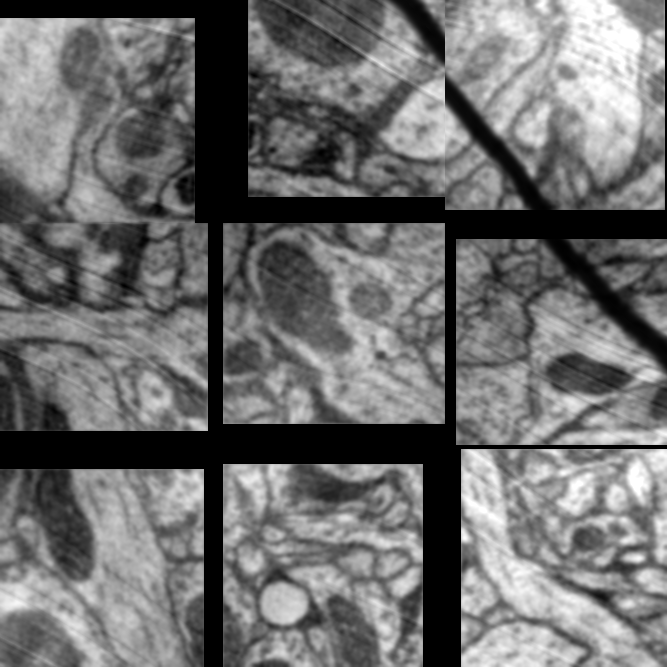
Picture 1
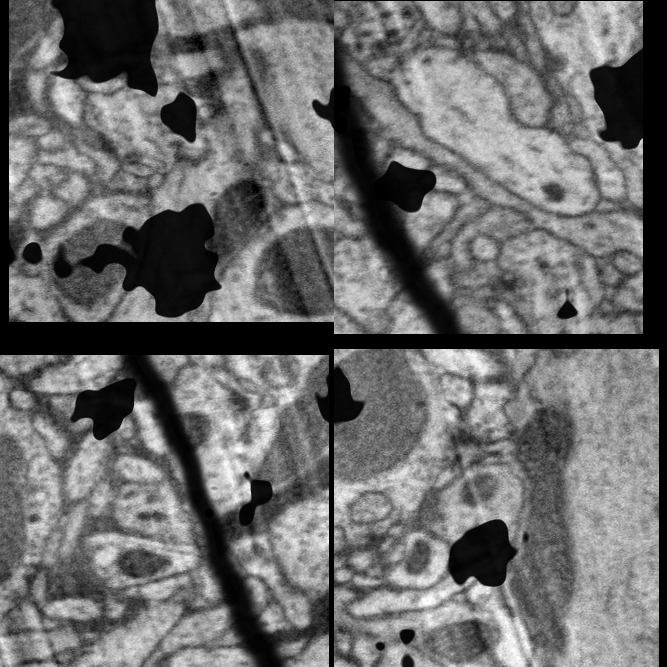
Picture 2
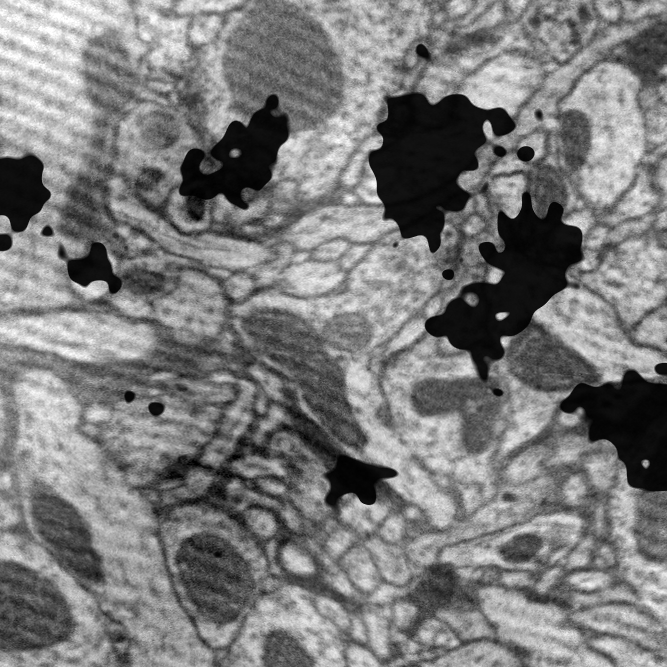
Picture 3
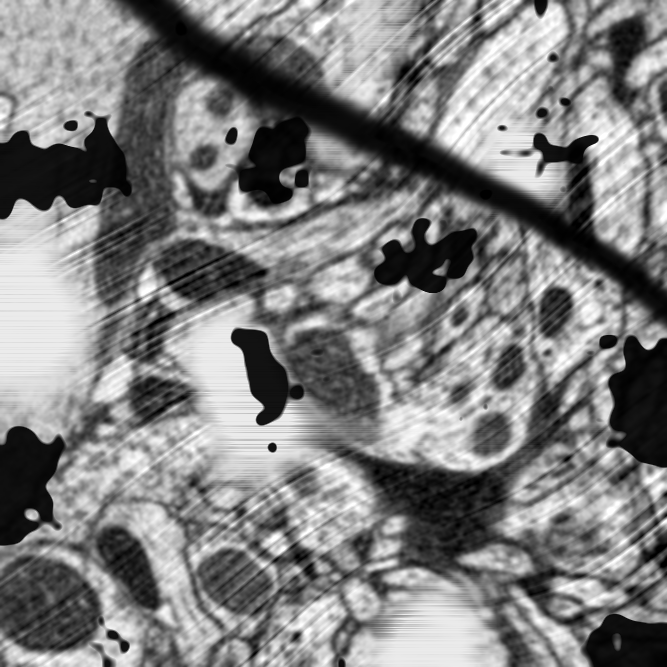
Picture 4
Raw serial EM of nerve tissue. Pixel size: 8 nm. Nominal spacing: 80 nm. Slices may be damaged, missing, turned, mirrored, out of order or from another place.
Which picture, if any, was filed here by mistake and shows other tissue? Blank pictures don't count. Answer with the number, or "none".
none

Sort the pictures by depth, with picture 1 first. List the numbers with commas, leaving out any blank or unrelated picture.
1, 3, 2, 4

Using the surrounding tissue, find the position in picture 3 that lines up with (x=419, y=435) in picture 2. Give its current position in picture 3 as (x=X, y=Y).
(x=235, y=81)

